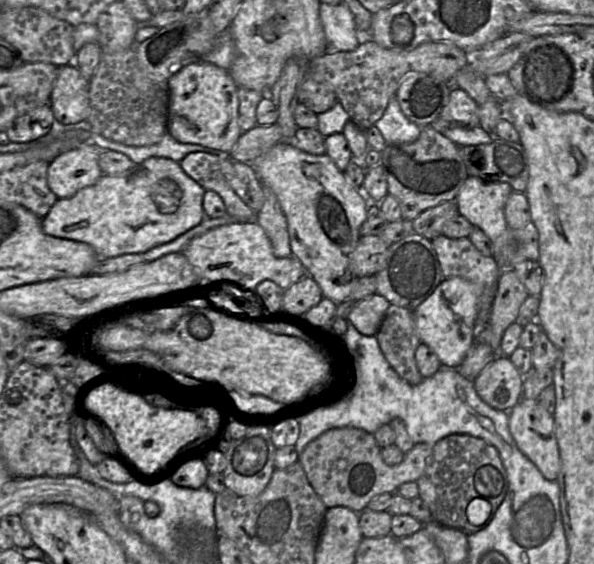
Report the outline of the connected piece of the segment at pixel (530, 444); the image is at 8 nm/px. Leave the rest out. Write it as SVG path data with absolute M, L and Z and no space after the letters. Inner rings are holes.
M521 398L507 413L509 431L517 448L538 468L544 478L556 481L560 472L560 455L555 437L553 415L536 399L525 398Z

